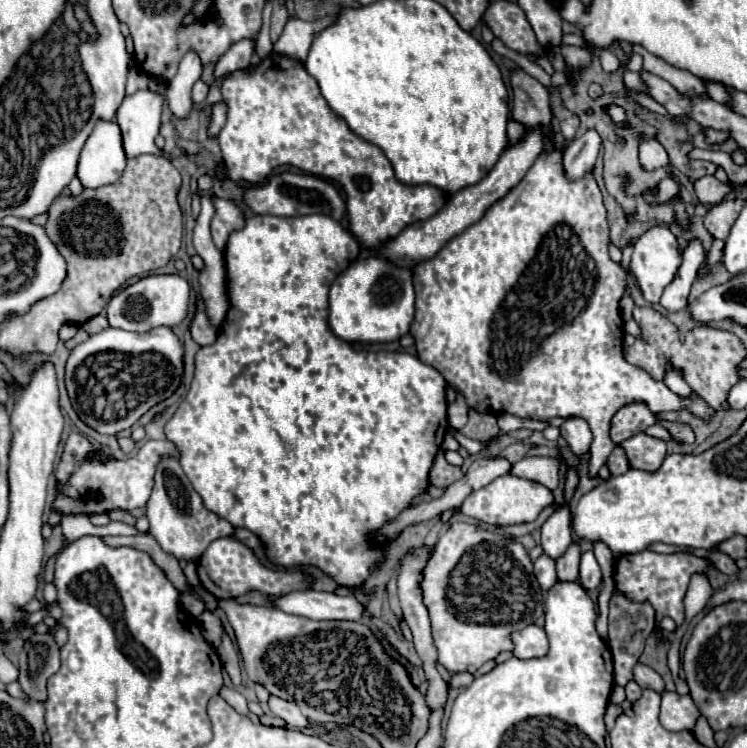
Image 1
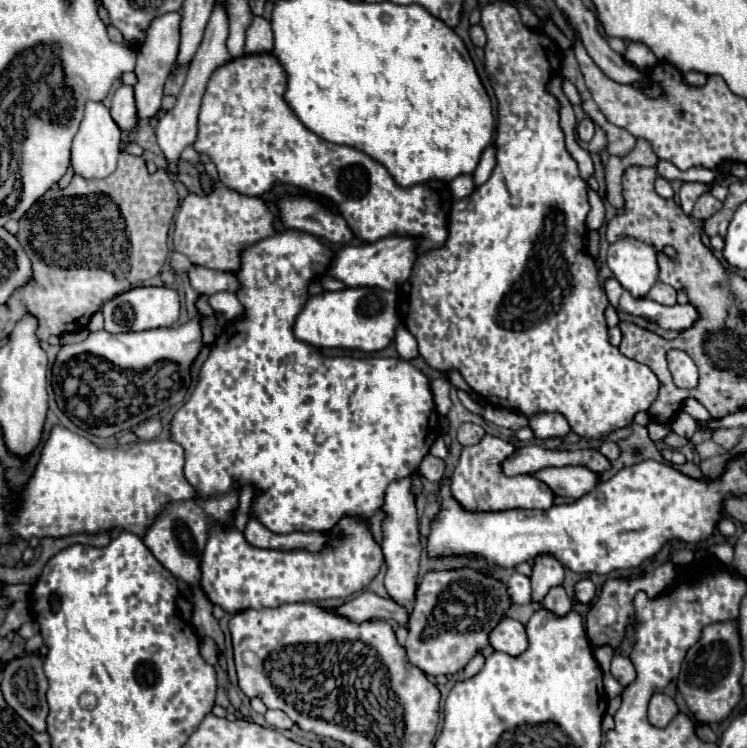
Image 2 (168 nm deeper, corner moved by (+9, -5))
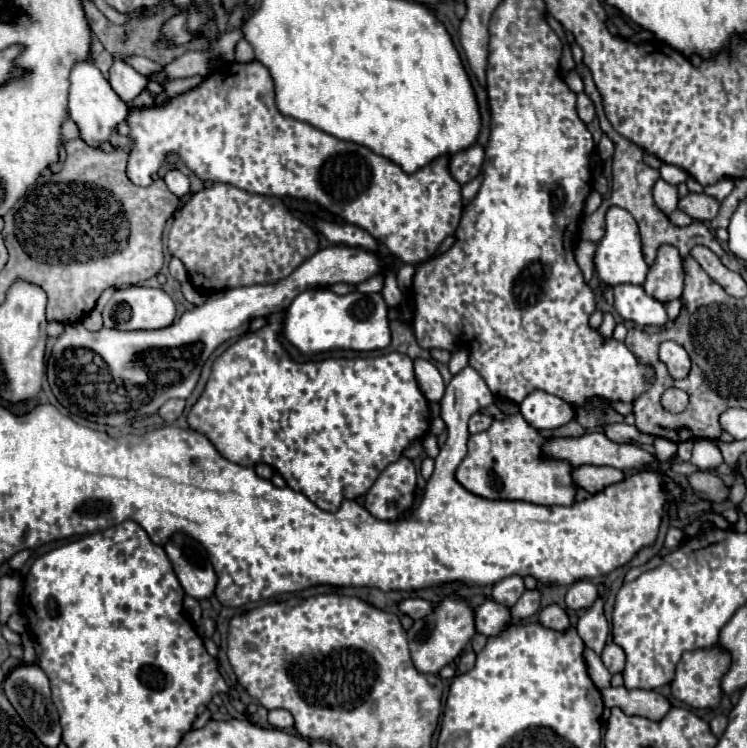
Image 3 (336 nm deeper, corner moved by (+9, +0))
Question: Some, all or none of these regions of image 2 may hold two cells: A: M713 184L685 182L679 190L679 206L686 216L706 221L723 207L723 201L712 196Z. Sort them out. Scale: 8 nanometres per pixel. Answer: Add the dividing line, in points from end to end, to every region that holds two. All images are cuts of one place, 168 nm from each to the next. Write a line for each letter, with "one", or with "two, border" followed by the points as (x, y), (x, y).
A: two, border (710, 193), (705, 192), (693, 204), (691, 215)

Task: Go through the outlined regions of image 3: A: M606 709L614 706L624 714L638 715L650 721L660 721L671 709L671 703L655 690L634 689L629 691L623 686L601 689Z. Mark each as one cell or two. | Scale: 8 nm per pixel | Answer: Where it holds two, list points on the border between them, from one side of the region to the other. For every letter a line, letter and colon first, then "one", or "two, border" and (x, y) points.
A: one

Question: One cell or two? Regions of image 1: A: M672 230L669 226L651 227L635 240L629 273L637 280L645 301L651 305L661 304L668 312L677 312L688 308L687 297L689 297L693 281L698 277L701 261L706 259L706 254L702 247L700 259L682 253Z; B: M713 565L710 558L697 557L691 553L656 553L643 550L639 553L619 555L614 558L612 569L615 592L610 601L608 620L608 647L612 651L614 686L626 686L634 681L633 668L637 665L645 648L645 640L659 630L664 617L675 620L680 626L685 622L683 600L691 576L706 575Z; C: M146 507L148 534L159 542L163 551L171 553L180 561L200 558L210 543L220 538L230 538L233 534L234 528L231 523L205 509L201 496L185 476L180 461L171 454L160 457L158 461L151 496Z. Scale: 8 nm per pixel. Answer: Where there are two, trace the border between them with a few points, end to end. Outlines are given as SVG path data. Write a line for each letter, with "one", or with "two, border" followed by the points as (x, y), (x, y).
A: two, border (685, 254), (674, 277), (662, 290), (659, 298), (660, 303)
B: two, border (615, 592), (636, 603), (647, 603), (654, 611), (656, 629)
C: one

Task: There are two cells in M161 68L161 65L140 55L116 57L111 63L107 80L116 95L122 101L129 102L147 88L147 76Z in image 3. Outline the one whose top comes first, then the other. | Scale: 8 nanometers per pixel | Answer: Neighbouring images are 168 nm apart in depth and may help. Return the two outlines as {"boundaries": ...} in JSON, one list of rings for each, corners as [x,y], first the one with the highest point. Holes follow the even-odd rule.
{"boundaries":[[[[130,55],[122,58],[123,61],[127,63],[127,65],[132,67],[132,69],[145,76],[150,76],[151,73],[158,72],[162,68],[161,65],[157,65],[157,63],[151,59],[140,55]]],[[[116,57],[111,63],[107,80],[124,102],[132,101],[149,83],[147,76],[132,69],[122,57]]]]}

